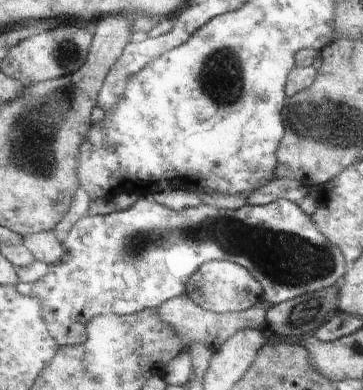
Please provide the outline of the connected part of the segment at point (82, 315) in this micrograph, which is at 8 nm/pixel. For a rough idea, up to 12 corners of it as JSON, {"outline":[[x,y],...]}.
{"outline":[[155,197],[78,219],[16,284],[59,346],[160,309],[208,260],[271,306],[346,258],[300,203],[176,213]]}

